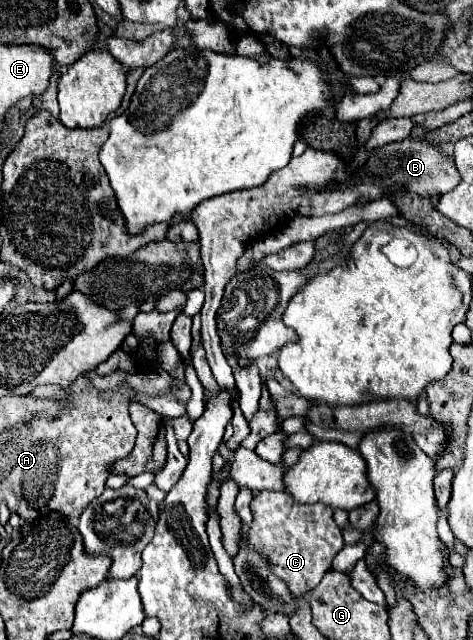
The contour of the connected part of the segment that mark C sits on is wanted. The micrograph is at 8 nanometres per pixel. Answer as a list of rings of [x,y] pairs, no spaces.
[[[264,490],[262,494],[258,492],[254,496],[250,510],[252,510],[252,524],[248,528],[246,544],[250,548],[254,548],[256,552],[262,552],[262,556],[266,556],[266,560],[270,560],[270,566],[274,566],[274,570],[272,570],[274,576],[278,576],[290,588],[290,592],[294,592],[294,596],[306,594],[312,588],[316,588],[316,584],[330,570],[334,556],[344,546],[342,532],[332,518],[332,508],[326,504],[298,504],[292,500],[292,496],[288,492]]]

